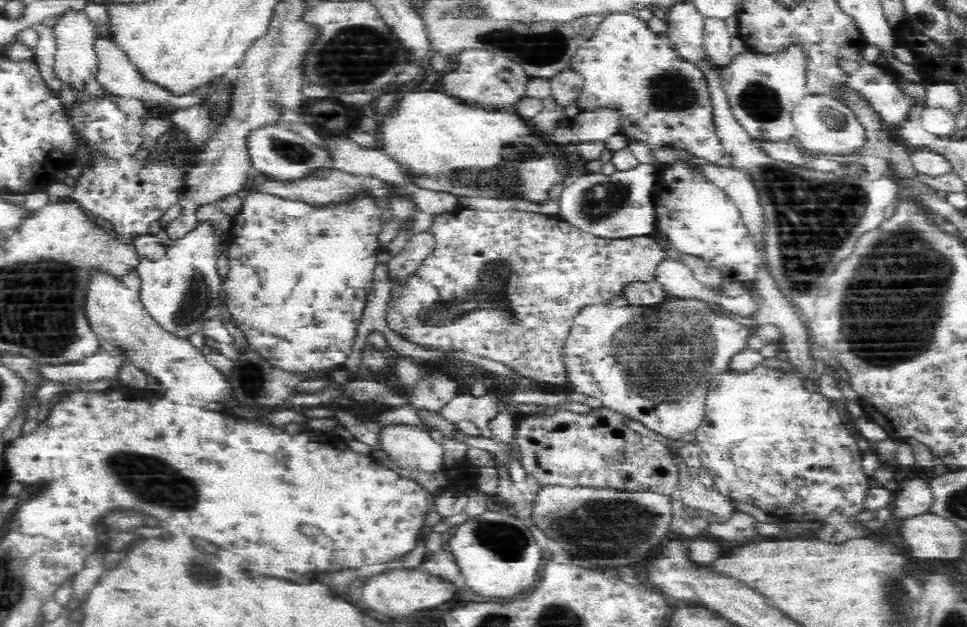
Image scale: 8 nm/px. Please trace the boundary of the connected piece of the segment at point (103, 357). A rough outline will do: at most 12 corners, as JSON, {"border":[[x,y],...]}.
{"border":[[103,346],[78,365],[40,365],[46,381],[117,378],[123,360]]}

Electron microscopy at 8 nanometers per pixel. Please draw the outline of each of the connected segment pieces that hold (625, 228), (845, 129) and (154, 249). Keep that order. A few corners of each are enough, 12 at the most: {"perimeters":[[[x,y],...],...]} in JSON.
{"perimeters":[[[659,167],[567,177],[554,216],[620,239],[658,231]],[[828,92],[792,112],[808,153],[857,156],[865,128]],[[212,220],[137,238],[140,302],[178,337],[219,318]]]}

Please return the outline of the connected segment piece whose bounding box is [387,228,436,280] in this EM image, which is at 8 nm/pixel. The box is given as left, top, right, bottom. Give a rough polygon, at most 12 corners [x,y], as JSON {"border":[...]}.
{"border":[[430,228],[387,263],[392,280],[412,274],[435,246]]}

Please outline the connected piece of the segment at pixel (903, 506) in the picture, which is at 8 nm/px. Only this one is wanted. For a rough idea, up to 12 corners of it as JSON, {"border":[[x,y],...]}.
{"border":[[912,480],[892,505],[896,519],[932,513],[937,502],[926,480]]}

